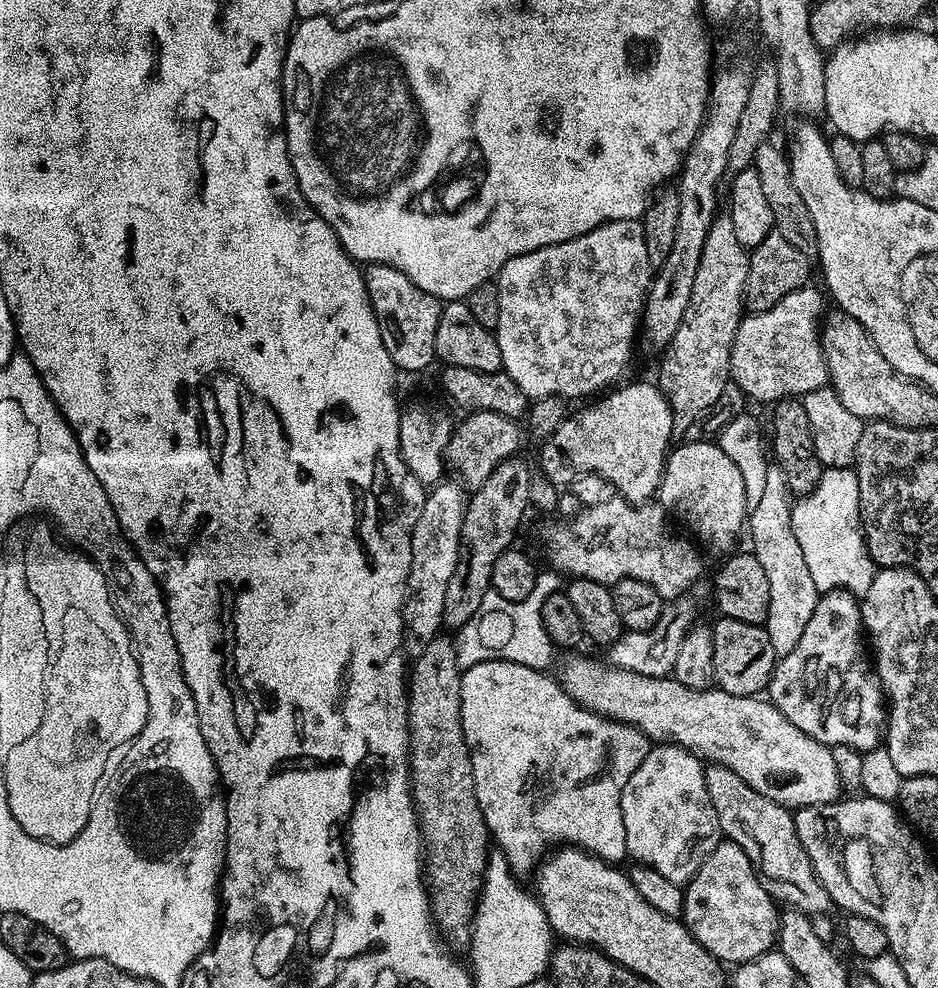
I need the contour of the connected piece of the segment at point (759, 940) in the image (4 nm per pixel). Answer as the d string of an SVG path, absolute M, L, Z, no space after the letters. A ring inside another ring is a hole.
M724 838L684 888L682 923L717 960L735 966L773 951L781 915L776 907L777 901L758 875L753 857L746 855L741 844Z

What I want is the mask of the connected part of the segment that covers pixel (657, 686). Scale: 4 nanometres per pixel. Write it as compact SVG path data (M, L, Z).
M576 654L565 655L568 657L560 664L558 679L574 703L597 712L599 716L607 716L609 720L636 725L649 741L671 742L687 752L693 752L701 761L726 766L734 770L746 786L789 810L815 808L817 804L830 804L841 799L842 785L831 747L798 730L798 726L794 726L786 714L779 712L771 700L760 696L726 694L715 686L687 688L675 678L643 676L625 668L614 668L603 659L591 660L588 656L572 655Z

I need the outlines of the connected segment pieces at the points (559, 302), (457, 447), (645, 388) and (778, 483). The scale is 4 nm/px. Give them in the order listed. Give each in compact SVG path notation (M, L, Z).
M609 220L608 223L590 230L573 240L551 244L545 248L539 248L533 252L527 252L521 256L510 258L506 266L502 266L500 275L495 281L496 289L500 291L498 306L498 322L495 326L496 341L498 350L502 350L503 372L528 396L529 401L541 400L547 396L562 396L573 398L572 396L588 396L591 392L596 392L599 388L607 389L615 385L620 375L628 368L628 363L632 360L632 343L637 343L638 333L642 327L642 317L644 314L644 300L648 296L648 286L650 283L650 265L646 258L646 242L644 241L644 226L640 220Z
M472 412L465 415L461 424L457 423L452 429L452 436L449 438L446 460L450 468L457 472L455 475L469 489L475 490L481 488L486 482L486 478L490 478L490 474L494 474L494 470L504 460L511 460L517 455L516 452L520 448L520 432L522 436L522 428L520 428L515 419L502 414L494 414L493 412Z
M636 382L619 388L609 391L606 394L609 395L596 404L573 411L541 445L540 466L543 474L554 484L568 486L580 476L602 475L616 487L623 499L634 504L645 503L657 493L664 473L664 462L672 444L670 438L674 436L672 408L655 383Z
M769 466L763 497L758 505L750 508L746 516L746 532L747 535L752 535L750 551L758 558L762 570L766 570L766 578L770 582L770 610L766 627L770 642L774 642L777 657L790 654L796 649L806 630L806 622L810 622L810 614L814 614L818 599L814 578L810 578L810 570L806 570L806 558L802 558L798 538L794 538L793 503L794 497L788 491L786 474L782 474L778 467Z

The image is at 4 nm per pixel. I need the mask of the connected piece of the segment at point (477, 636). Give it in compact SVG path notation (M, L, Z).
M541 571L537 575L534 590L530 590L530 598L526 598L522 602L510 602L498 593L488 591L486 598L482 598L482 606L478 606L478 614L474 614L474 618L470 618L470 622L466 622L466 626L459 629L458 635L455 637L456 657L461 669L469 668L478 662L486 662L487 660L509 660L510 662L518 662L541 670L549 667L547 664L552 660L554 645L543 628L542 604L550 595L561 591L562 584L560 585L561 577L555 571L547 571Z

